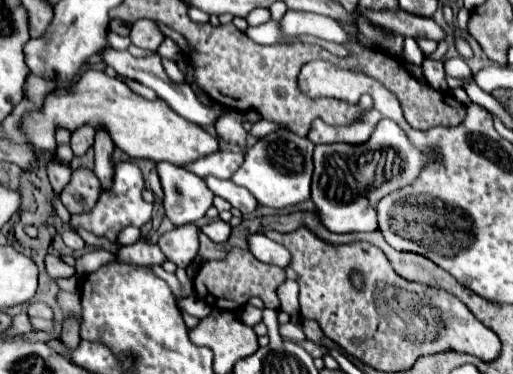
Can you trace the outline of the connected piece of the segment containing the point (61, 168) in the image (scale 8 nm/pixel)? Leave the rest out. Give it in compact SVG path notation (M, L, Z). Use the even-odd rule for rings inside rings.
M48 160L46 162L46 172L48 172L48 178L50 178L50 184L52 184L52 188L54 188L54 192L58 194L62 188L64 188L64 184L68 182L68 178L70 178L70 174L72 174L72 170L70 170L70 166L66 164L62 164L62 162L54 162L54 160Z

